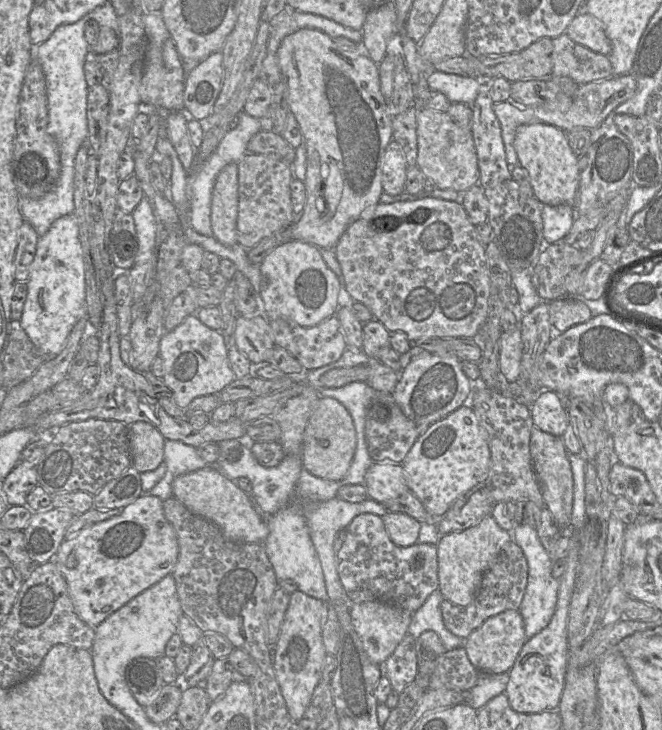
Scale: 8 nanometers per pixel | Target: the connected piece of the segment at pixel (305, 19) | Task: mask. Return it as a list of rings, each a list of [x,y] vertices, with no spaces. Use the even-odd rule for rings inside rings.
[[[290,8],[284,9],[269,23],[271,32],[267,45],[268,54],[276,54],[282,40],[287,35],[303,28],[322,31],[332,39],[344,37],[357,44],[363,40],[362,31],[347,28],[316,14],[302,13]]]

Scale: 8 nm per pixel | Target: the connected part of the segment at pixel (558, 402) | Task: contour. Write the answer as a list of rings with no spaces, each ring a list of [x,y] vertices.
[[[551,390],[540,392],[531,406],[534,426],[554,436],[562,437],[569,424],[564,398]]]

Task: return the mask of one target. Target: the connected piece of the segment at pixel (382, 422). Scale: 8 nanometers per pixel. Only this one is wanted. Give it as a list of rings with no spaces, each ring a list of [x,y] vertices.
[[[375,392],[368,405],[365,422],[368,451],[374,462],[402,463],[420,435],[420,429],[404,415],[391,392]]]

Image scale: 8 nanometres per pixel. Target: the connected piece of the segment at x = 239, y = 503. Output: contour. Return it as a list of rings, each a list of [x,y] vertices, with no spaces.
[[[214,466],[177,476],[172,483],[173,496],[193,514],[215,523],[223,535],[232,542],[262,543],[269,527],[255,510],[251,495],[241,490],[236,481],[226,477]]]

